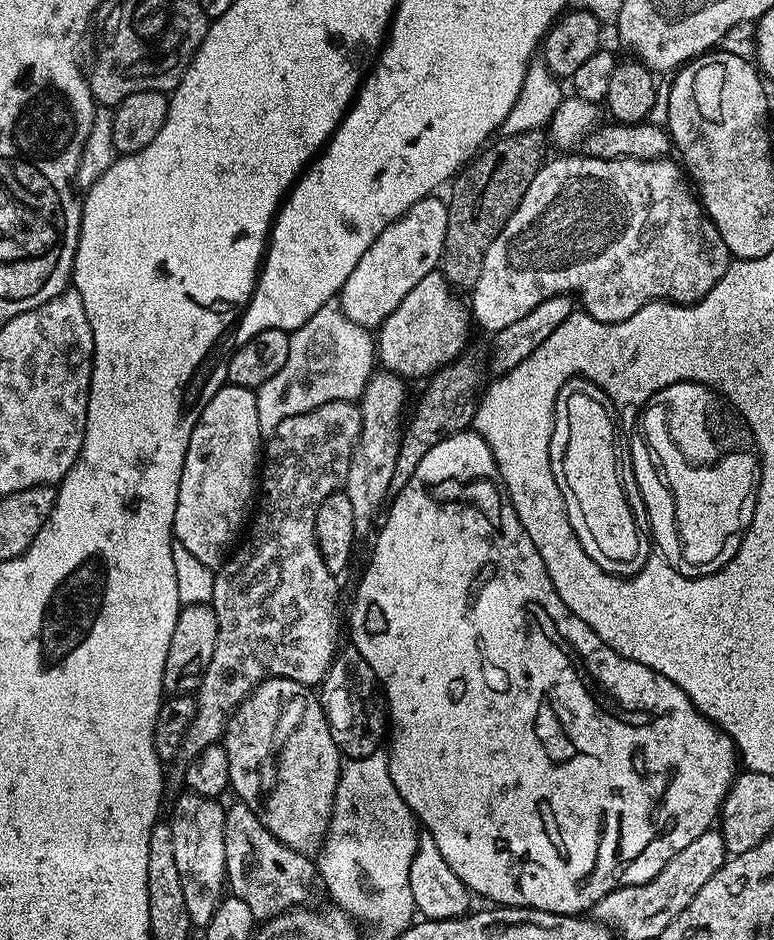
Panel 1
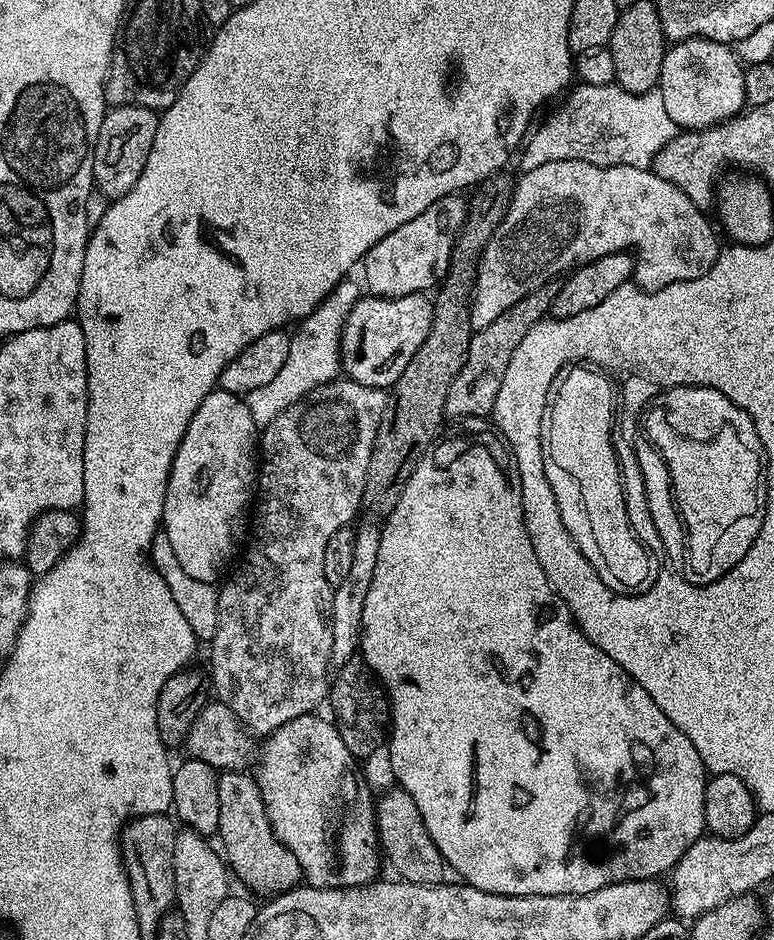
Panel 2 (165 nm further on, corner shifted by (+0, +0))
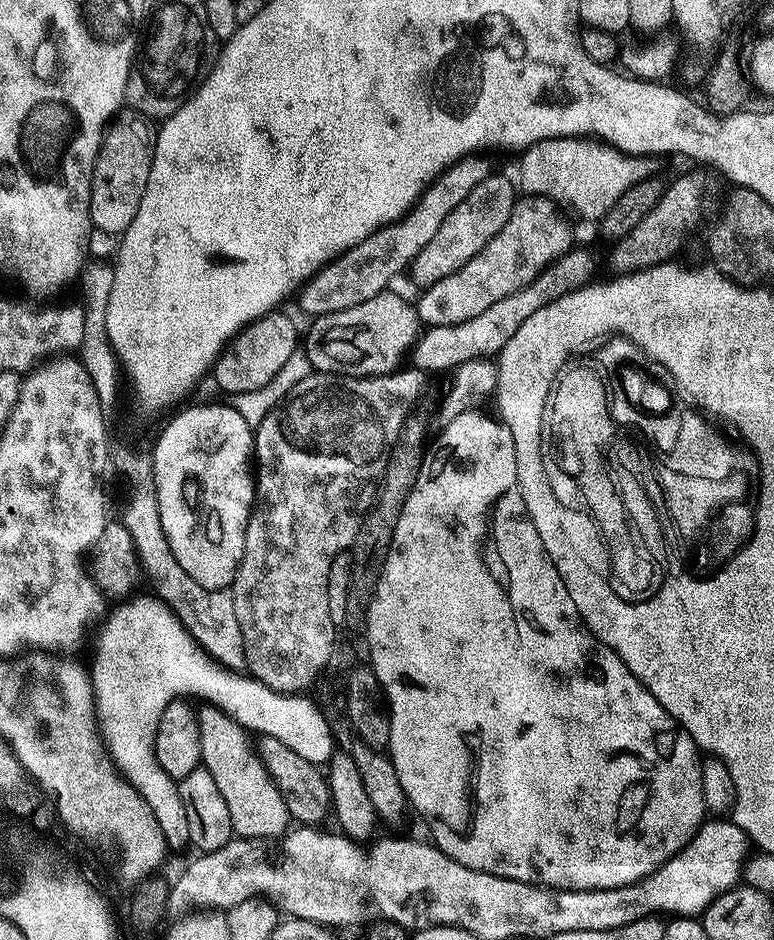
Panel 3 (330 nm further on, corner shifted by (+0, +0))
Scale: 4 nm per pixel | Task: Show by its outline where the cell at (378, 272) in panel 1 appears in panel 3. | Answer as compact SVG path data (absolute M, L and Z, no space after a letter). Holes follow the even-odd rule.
M489 174L482 182L478 182L478 186L474 186L474 190L470 190L470 194L466 194L466 198L462 198L462 202L458 202L458 206L454 206L450 214L446 214L446 220L438 226L434 238L430 238L430 242L426 242L424 249L412 259L410 273L412 272L412 280L417 284L417 289L434 286L442 282L442 278L466 266L466 262L479 254L486 242L490 242L490 238L494 238L494 234L498 234L498 230L506 226L517 202L517 189L513 181L511 184L506 177Z

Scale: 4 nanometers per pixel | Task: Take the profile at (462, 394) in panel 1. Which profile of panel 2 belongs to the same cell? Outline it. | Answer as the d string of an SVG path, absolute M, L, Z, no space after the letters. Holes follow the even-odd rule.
M559 279L547 280L538 286L526 298L518 298L510 310L506 310L499 318L494 318L490 326L475 329L470 338L470 350L462 370L458 370L458 378L450 382L450 394L446 394L445 417L460 420L463 416L488 416L494 402L498 398L498 386L502 386L502 378L506 375L506 366L510 366L510 358L514 358L514 350L518 350L518 342L530 334L535 324L549 315L554 298L560 293Z

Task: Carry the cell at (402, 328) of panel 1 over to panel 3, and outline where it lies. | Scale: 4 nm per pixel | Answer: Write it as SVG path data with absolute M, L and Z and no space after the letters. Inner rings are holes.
M392 291L380 292L374 298L370 298L370 302L350 306L350 310L317 316L309 323L312 325L308 328L308 337L305 340L303 337L302 350L308 355L308 361L315 371L332 372L336 376L386 376L397 371L405 363L416 337L422 331L422 325L413 301L403 300L398 293Z

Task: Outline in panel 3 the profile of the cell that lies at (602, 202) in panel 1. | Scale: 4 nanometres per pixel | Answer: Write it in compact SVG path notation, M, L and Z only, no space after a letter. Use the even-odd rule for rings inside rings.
M528 196L517 202L512 208L506 226L502 226L502 230L498 230L498 234L494 234L494 238L490 238L490 242L486 242L486 246L479 254L470 258L470 262L466 262L466 266L462 266L454 274L442 278L442 282L423 289L419 293L420 301L417 299L414 307L417 316L420 317L421 325L450 326L458 322L466 322L470 318L482 314L482 310L494 306L494 302L498 302L498 298L506 298L506 294L514 294L518 289L525 288L526 285L532 283L534 278L538 278L538 274L547 264L555 262L574 244L572 232L568 229L567 222L556 213L556 208L557 205L553 201L543 196Z

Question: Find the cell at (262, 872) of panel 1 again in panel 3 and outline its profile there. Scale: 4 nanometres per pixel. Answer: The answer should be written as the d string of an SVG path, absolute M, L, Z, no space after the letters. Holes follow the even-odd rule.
M219 706L200 708L200 745L202 766L210 770L222 798L226 798L226 810L230 810L232 831L237 837L283 837L290 828L290 817L284 796L276 788L263 763L249 744L249 733L224 713Z

